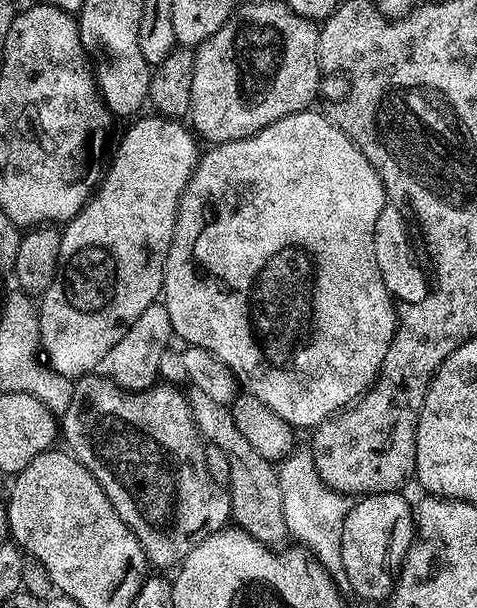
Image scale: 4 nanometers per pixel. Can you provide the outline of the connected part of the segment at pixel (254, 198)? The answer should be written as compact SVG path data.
M312 108L300 110L296 114L286 116L274 124L262 128L257 134L252 134L250 137L243 138L242 140L221 142L208 148L205 154L203 151L199 155L196 170L192 173L192 179L188 181L184 189L184 194L180 197L180 211L176 217L174 236L172 237L170 252L166 256L166 264L164 265L164 288L162 291L162 304L166 308L166 312L170 312L170 324L172 325L173 335L179 341L181 338L181 343L189 346L197 346L214 355L233 374L237 383L242 387L243 393L253 394L258 400L262 400L262 403L266 404L268 408L272 409L274 413L277 413L282 420L288 422L293 428L299 428L299 426L309 426L309 428L321 426L323 422L327 422L329 418L336 417L340 411L349 409L353 403L363 398L364 394L372 388L377 378L380 377L380 369L386 360L386 352L390 348L398 325L398 306L393 296L386 290L386 285L384 285L382 280L382 273L380 273L378 268L377 257L375 256L375 225L378 214L382 212L386 205L384 185L380 183L378 172L374 172L370 160L366 160L366 156L362 156L359 148L343 132L337 130L336 125L328 117L323 113L315 114L314 111L315 109Z

